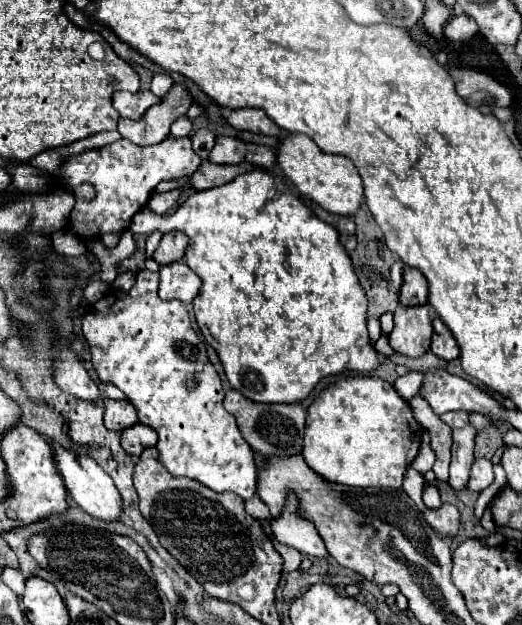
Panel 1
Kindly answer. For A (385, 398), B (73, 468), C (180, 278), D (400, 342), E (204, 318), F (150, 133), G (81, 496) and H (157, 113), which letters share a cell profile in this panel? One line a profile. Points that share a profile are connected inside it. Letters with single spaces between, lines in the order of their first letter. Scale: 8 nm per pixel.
A
B G
C
D
E
F H

